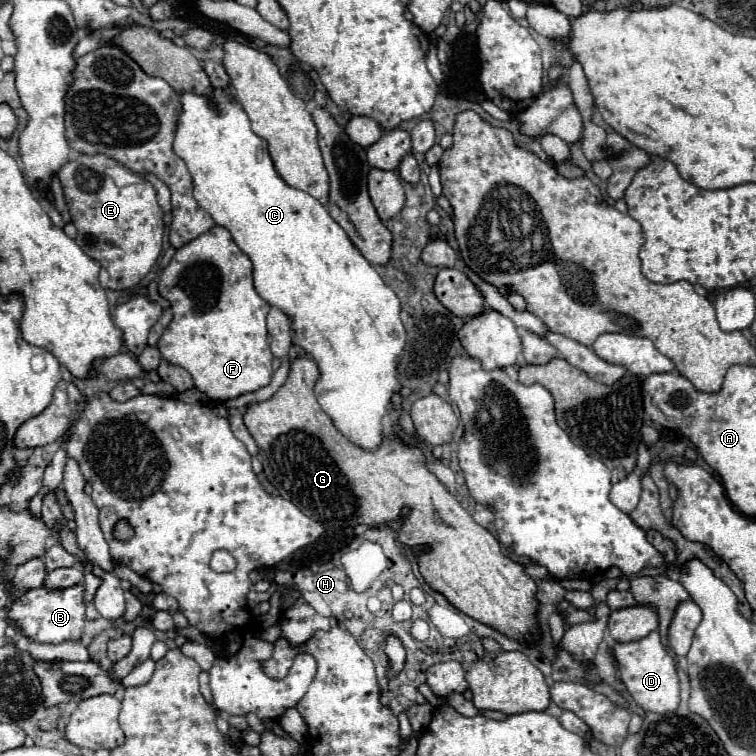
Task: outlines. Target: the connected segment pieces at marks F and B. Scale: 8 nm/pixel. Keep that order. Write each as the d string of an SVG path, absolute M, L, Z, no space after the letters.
M215 225L211 231L199 235L187 245L179 247L171 263L161 271L159 295L171 303L173 321L163 331L157 349L163 359L187 369L195 381L195 387L211 401L225 403L243 393L257 391L271 381L274 356L269 351L265 317L271 309L267 301L259 297L253 285L253 263L235 245L231 233L225 227Z
M45 587L27 591L21 599L17 599L9 613L7 619L15 621L23 635L39 641L39 643L61 643L67 639L79 639L85 623L85 587L69 587L65 591L49 591Z

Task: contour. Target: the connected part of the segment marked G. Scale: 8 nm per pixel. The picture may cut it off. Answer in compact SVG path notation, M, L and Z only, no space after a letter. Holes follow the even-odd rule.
M299 357L291 363L291 373L285 385L271 399L247 407L245 427L259 447L265 477L273 483L273 487L277 487L283 499L291 501L311 519L321 521L325 527L379 527L393 521L399 523L401 527L397 531L397 541L401 545L429 547L429 551L417 555L417 565L433 591L445 595L453 607L475 621L501 631L509 639L527 643L529 633L537 631L535 611L539 603L535 599L535 581L527 577L525 565L507 557L501 549L501 543L485 527L473 521L469 511L463 509L449 489L429 471L423 451L417 445L407 445L393 433L385 435L383 443L375 451L365 451L341 435L331 417L315 399L313 389L319 381L319 375L319 367L311 357ZM405 507L409 507L409 515L403 515Z

